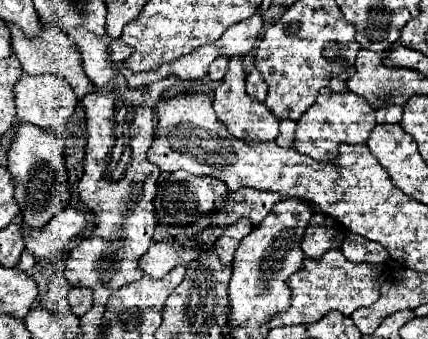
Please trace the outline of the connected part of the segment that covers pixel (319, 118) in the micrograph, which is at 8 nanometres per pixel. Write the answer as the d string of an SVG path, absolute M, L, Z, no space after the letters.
M323 88L319 92L319 100L315 106L311 106L299 120L297 120L297 132L295 132L295 150L301 154L307 154L321 162L331 162L337 156L337 148L341 142L347 144L365 144L371 130L375 128L375 110L367 100L353 92L331 92L329 88Z

